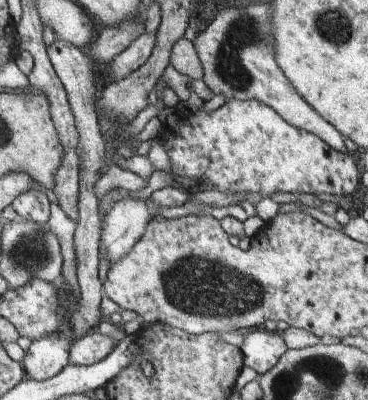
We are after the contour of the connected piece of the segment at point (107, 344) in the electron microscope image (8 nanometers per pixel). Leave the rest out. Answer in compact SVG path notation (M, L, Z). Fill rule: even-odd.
M98 330L82 336L71 345L69 364L91 365L104 360L116 346L113 336L103 335Z

